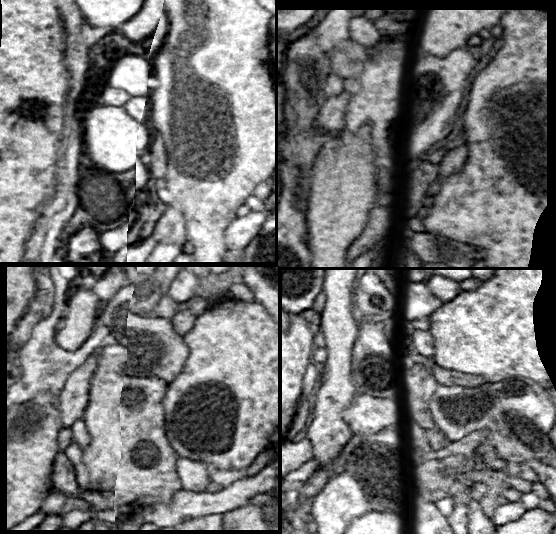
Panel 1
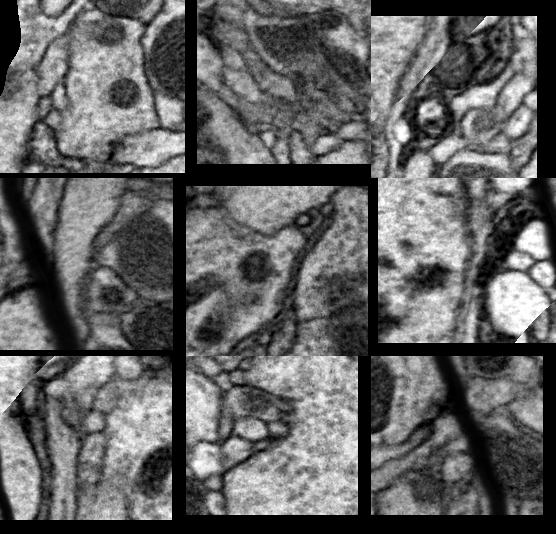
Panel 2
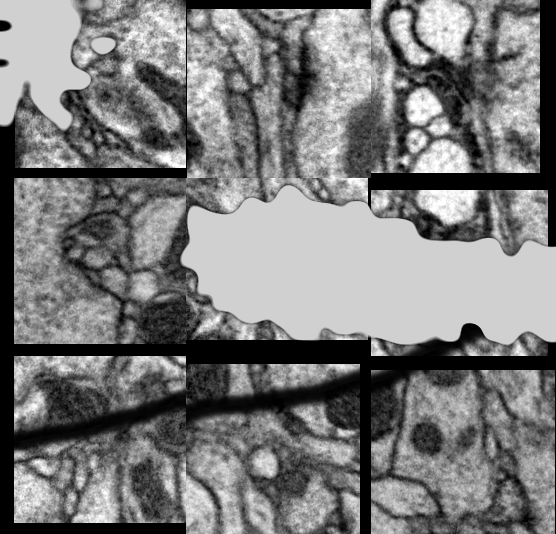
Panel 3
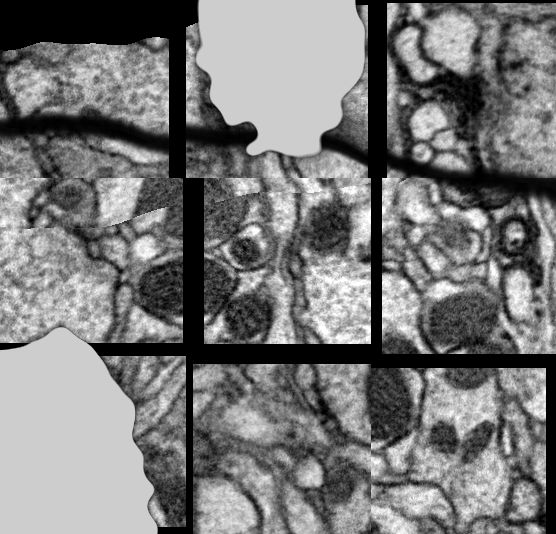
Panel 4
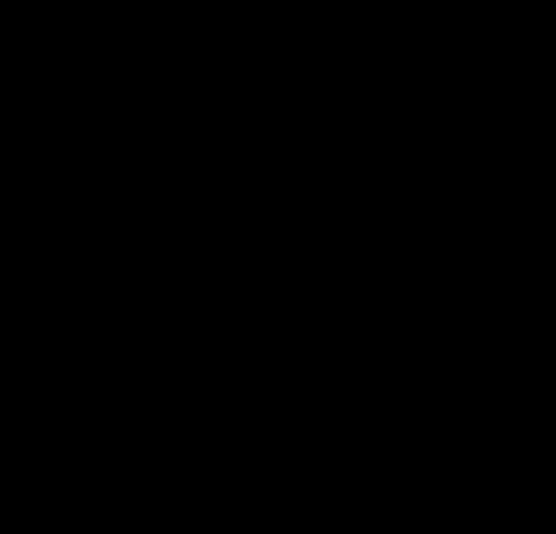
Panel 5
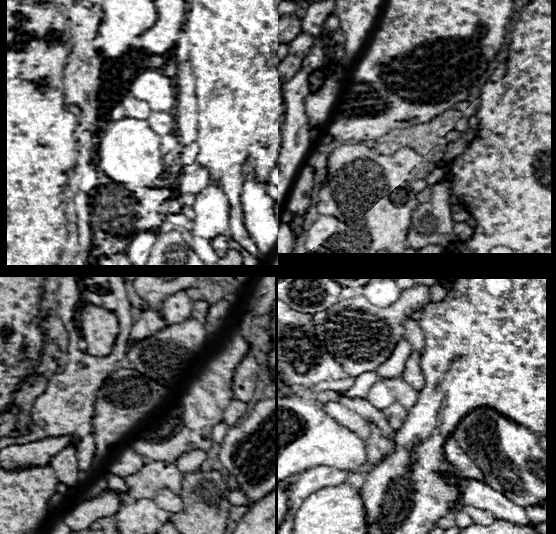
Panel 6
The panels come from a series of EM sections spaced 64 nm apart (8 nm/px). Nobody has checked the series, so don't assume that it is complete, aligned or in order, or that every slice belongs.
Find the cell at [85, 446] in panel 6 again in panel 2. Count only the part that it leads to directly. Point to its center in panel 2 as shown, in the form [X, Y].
[58, 98]

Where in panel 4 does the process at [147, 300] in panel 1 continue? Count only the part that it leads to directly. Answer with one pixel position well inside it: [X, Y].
[465, 247]

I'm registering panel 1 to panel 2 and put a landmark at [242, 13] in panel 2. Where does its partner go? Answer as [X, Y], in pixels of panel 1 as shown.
[421, 382]

